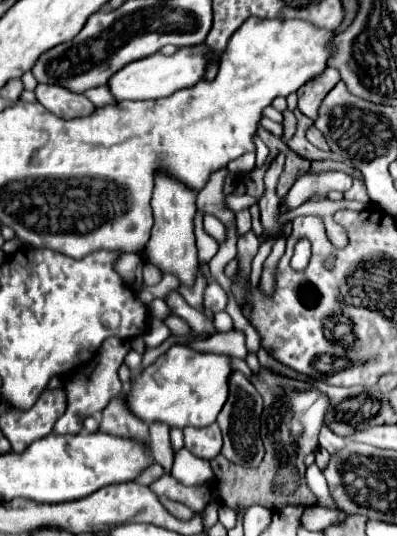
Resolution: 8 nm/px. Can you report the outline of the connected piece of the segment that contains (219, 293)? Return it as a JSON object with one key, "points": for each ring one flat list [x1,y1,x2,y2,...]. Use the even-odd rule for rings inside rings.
{"points":[[209,279,209,285,205,289,205,309,211,309,213,313,225,311,227,301,229,301,227,291,215,279]]}

